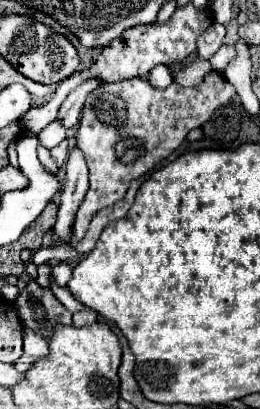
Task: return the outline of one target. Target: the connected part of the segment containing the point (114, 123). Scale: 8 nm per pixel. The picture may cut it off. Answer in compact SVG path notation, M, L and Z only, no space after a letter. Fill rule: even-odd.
M212 71L202 85L188 89L172 83L158 91L152 89L146 79L126 79L104 83L92 91L82 109L76 135L76 147L84 153L90 169L90 189L76 213L72 243L84 237L96 211L120 201L134 179L156 169L186 139L188 131L206 123L212 113L234 95L234 87L216 71Z

